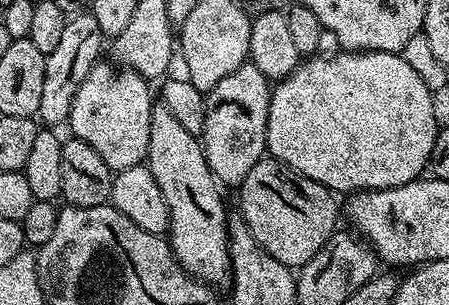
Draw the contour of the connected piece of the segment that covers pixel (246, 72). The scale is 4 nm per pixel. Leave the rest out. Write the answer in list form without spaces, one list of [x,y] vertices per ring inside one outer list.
[[[250,60],[243,62],[230,76],[218,80],[212,90],[207,91],[206,128],[202,135],[202,145],[206,164],[221,187],[238,188],[246,180],[250,168],[265,157],[268,141],[266,124],[268,109],[272,99],[272,86],[262,72]]]

